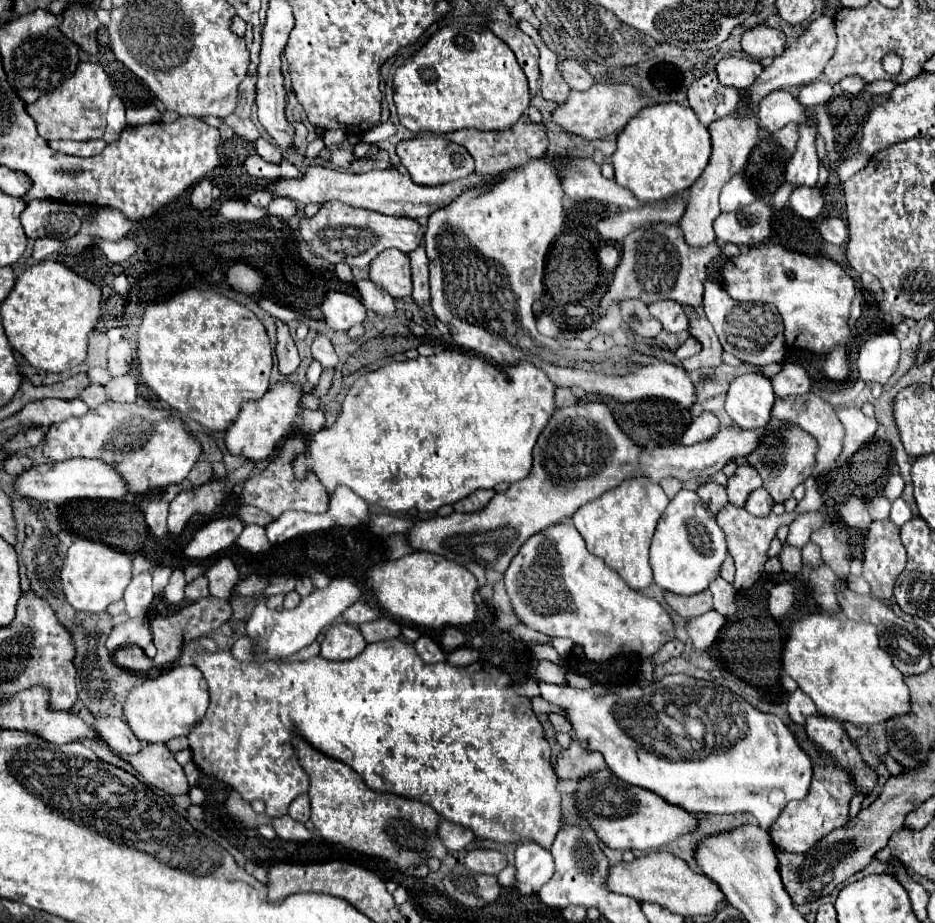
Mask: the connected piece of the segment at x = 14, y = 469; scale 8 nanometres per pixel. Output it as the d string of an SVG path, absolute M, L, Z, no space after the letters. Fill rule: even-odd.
M12 455L12 457L6 459L4 467L6 467L6 471L8 471L12 477L16 477L16 473L22 473L24 469L32 467L32 459L28 459L26 455Z

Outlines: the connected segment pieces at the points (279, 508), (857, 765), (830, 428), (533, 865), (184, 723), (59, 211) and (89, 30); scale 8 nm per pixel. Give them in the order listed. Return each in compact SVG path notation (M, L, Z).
M296 433L292 435L284 449L280 451L280 455L260 473L252 475L242 489L242 497L246 505L254 505L260 507L266 513L272 513L272 517L280 517L284 511L306 511L306 513L326 513L328 511L328 503L330 503L330 495L326 491L326 487L318 481L318 477L314 473L308 473L302 481L296 479L294 471L292 471L292 459L296 457L296 453L304 453L304 445L306 445L306 435L304 433Z
M808 717L806 735L818 747L818 759L814 761L814 767L818 769L814 769L810 791L802 801L788 803L768 831L774 847L790 853L806 853L830 831L842 827L848 821L850 799L856 791L866 797L878 783L878 775L860 757L856 745L848 739L840 723L828 717Z
M804 393L800 397L786 397L786 399L776 399L774 409L772 409L772 417L780 419L780 417L788 417L790 421L796 421L796 425L800 425L806 433L810 433L816 441L818 441L818 451L816 451L816 465L814 465L814 477L830 473L836 467L836 461L842 453L842 443L844 443L844 425L840 423L840 419L836 417L834 407L824 401L822 397L814 395L814 393Z
M522 843L516 847L516 893L532 895L554 875L552 853L538 843Z
M194 665L174 667L156 679L146 679L142 685L132 687L126 703L124 717L132 733L144 743L166 743L174 737L188 735L208 709L208 685L204 675Z
M32 199L22 213L22 227L30 239L56 237L64 241L78 233L80 219L74 215L68 203Z
M68 3L68 7L62 13L62 33L72 37L76 45L80 45L86 53L96 55L96 29L100 27L100 21L90 5L80 3Z

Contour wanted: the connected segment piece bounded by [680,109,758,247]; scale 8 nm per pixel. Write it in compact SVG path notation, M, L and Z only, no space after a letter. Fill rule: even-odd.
M736 109L736 111L728 113L726 117L710 123L708 131L712 137L710 163L706 165L706 169L698 177L698 181L690 187L688 209L686 209L684 217L680 219L680 227L684 231L684 237L686 237L688 245L692 245L692 247L704 247L716 239L712 223L720 215L720 207L718 207L720 189L732 175L736 175L744 167L752 147L756 145L756 141L758 141L758 117L750 109Z

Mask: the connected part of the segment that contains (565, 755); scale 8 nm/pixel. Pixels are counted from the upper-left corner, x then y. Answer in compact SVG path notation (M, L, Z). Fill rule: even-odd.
M572 739L570 747L562 749L556 757L554 763L554 771L558 775L558 779L570 779L570 781L580 781L580 777L584 777L584 773L602 769L604 757L600 757L598 751L588 751L588 745Z

